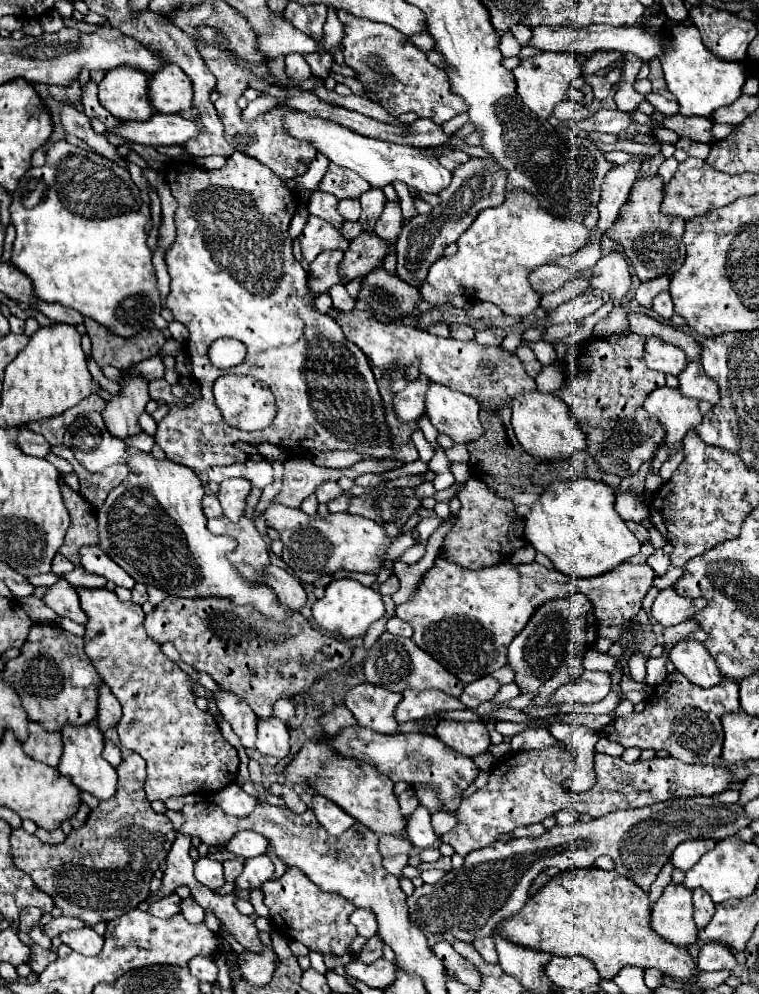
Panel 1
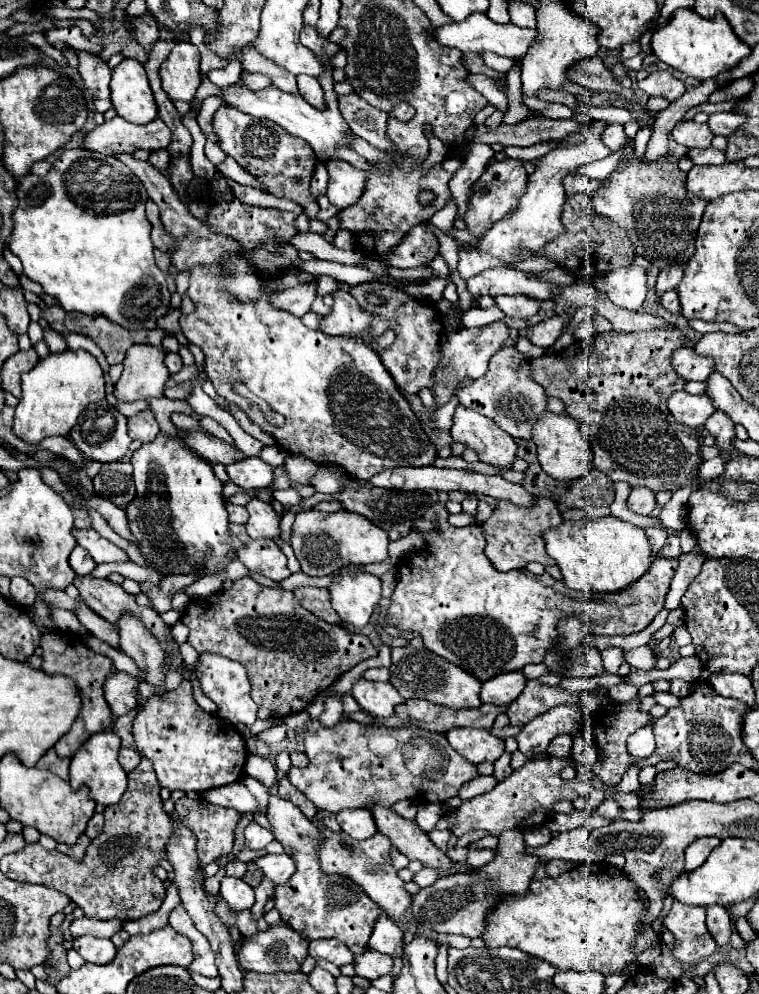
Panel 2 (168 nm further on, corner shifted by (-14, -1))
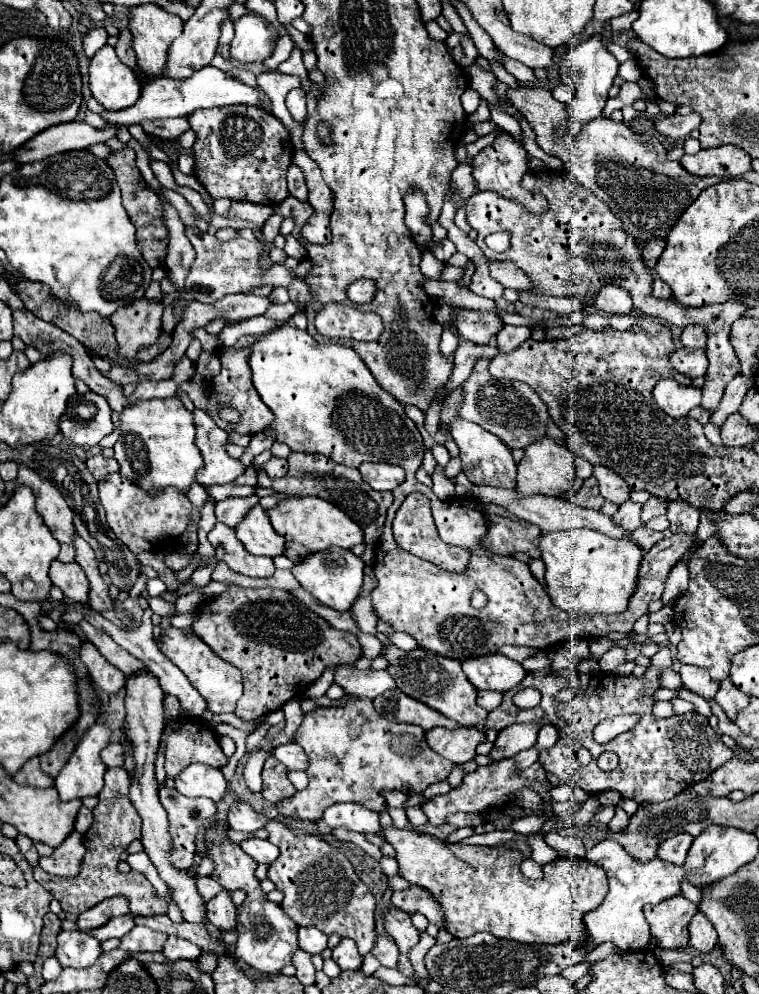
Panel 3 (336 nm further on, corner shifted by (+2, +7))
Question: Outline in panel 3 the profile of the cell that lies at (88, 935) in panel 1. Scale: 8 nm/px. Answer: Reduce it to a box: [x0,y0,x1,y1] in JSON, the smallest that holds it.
[56,932,102,968]

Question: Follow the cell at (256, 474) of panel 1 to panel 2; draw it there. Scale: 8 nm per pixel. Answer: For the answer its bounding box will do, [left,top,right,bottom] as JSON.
[226,458,272,488]

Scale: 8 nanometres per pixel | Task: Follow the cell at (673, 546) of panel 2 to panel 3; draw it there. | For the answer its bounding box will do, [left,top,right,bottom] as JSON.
[632,528,662,552]

